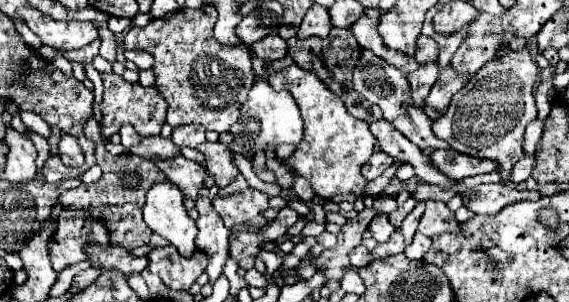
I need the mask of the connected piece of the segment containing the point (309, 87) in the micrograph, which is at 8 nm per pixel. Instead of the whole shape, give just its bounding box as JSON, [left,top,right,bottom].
[269,63,375,201]

